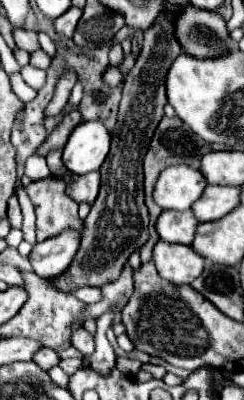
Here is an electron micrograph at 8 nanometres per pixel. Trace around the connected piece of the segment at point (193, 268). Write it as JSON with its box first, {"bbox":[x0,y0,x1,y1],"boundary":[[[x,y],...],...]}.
{"bbox":[152,239,204,285],"boundary":[[[162,239],[154,247],[152,261],[156,263],[160,277],[166,277],[174,285],[192,283],[204,271],[204,259],[190,245]]]}

